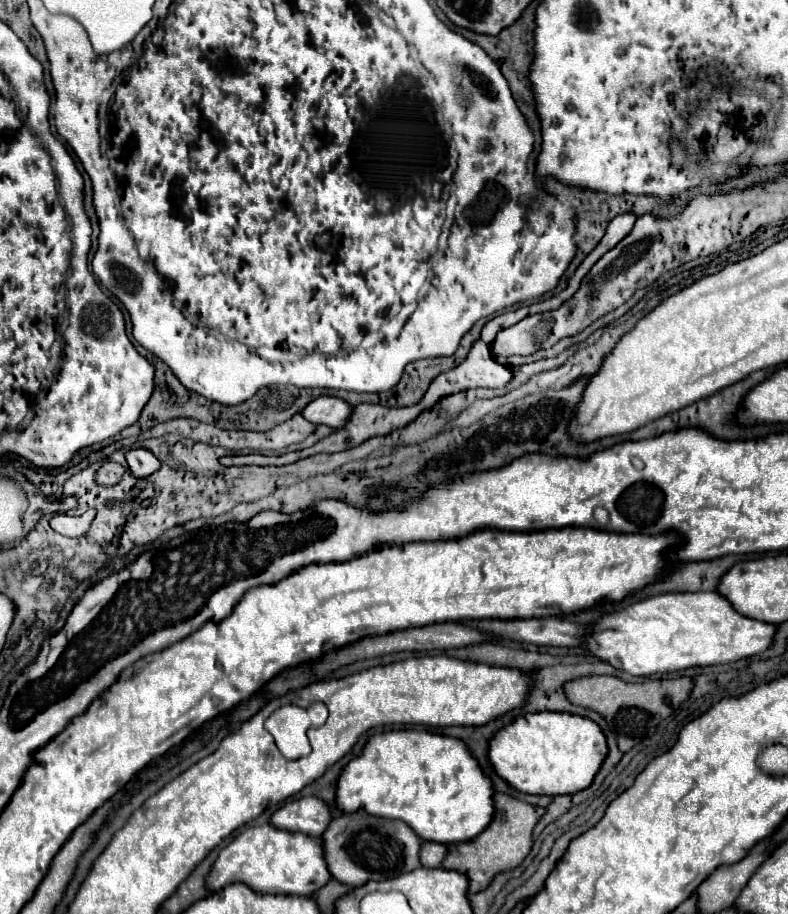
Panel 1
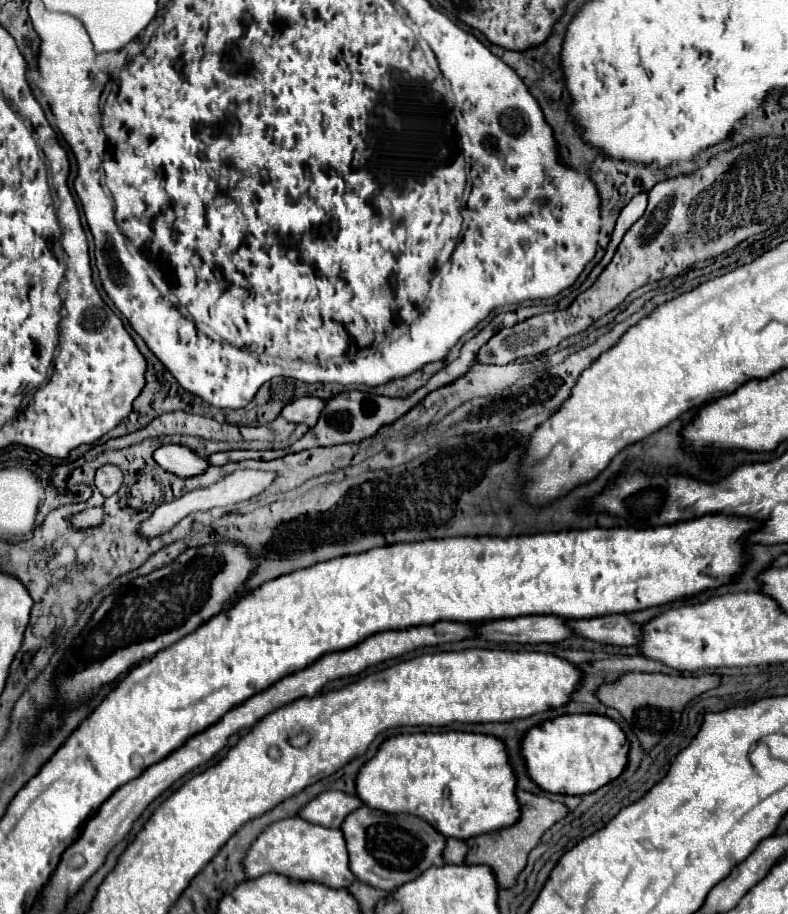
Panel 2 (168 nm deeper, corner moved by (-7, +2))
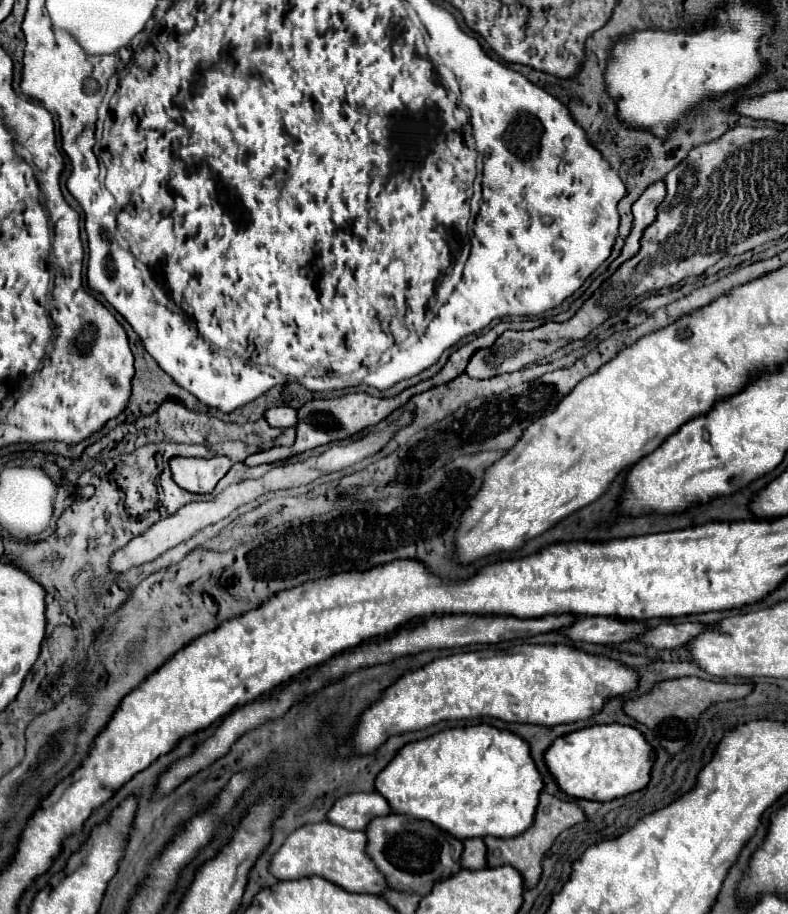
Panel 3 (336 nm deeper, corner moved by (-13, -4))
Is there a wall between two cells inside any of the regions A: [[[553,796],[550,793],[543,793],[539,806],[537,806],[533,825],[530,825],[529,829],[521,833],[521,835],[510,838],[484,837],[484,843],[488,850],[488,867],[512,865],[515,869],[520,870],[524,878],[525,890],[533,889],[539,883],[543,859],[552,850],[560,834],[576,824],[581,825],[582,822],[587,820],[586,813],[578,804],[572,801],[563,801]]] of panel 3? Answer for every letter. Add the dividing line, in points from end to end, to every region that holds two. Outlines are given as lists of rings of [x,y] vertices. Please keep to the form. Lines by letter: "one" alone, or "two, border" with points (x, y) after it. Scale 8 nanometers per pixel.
A: one

